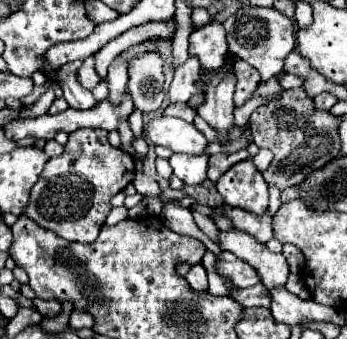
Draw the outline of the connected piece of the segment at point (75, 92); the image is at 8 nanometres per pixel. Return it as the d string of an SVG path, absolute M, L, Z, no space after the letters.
M70 62L68 68L72 72L58 72L56 78L62 80L62 90L64 90L64 98L66 102L70 104L70 108L74 110L90 110L98 104L98 100L92 96L90 90L86 88L80 88L78 80L76 80L76 72L80 68L80 62Z

